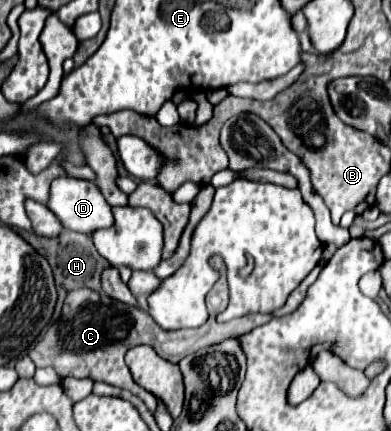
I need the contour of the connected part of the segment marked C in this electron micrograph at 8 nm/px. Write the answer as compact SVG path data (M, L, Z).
M80 288L80 290L68 294L68 298L64 302L62 318L56 324L48 326L44 340L40 340L34 346L34 350L28 352L28 356L32 358L36 368L54 366L56 372L64 378L66 376L90 378L94 382L106 382L110 386L130 390L154 414L156 408L158 408L158 400L146 390L136 390L136 382L134 382L134 378L132 378L132 374L130 374L130 370L124 362L124 354L130 348L140 346L140 344L148 344L156 352L168 352L170 362L178 362L184 356L204 348L208 344L216 344L218 340L234 338L234 336L240 336L244 332L250 332L252 328L262 326L262 324L270 322L272 318L274 318L272 314L248 314L248 316L236 318L228 324L218 324L216 320L208 320L208 324L204 324L202 328L166 332L144 310L132 308L128 304L120 304L120 302L112 300L110 296L106 296L106 294L92 292L88 288L84 288L84 290Z

